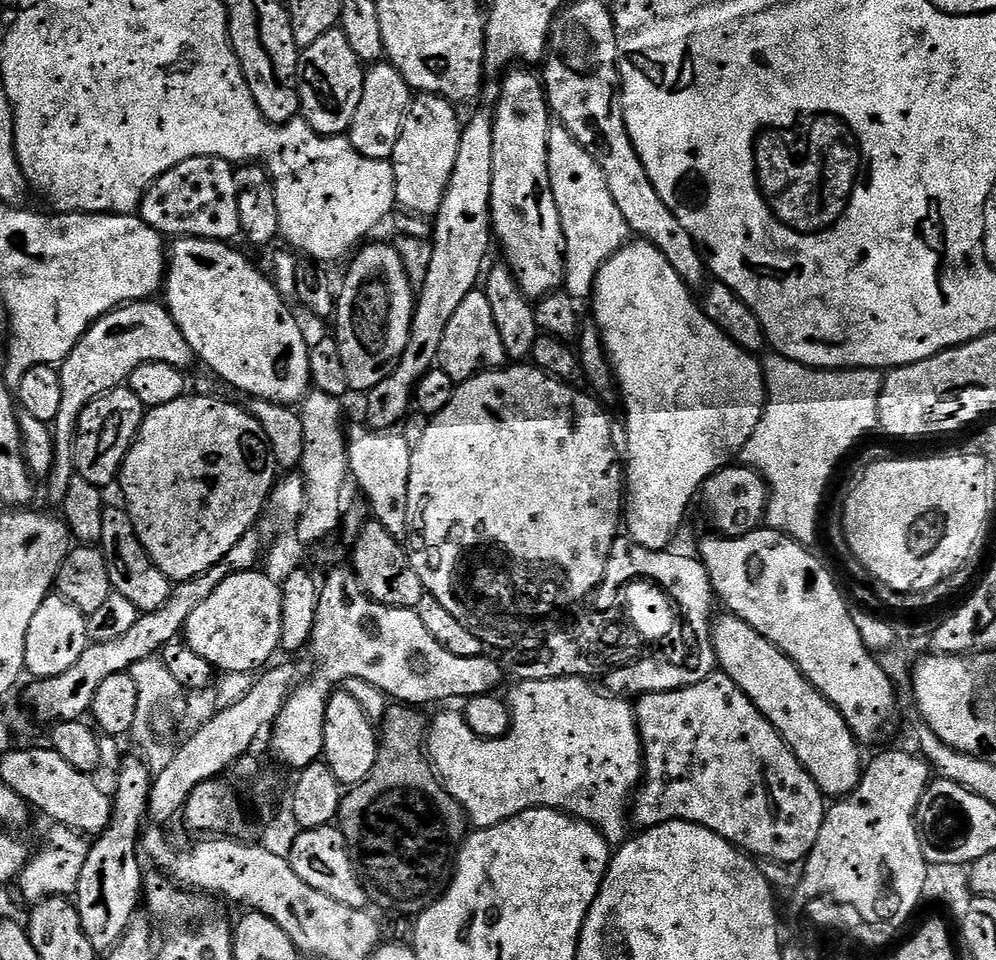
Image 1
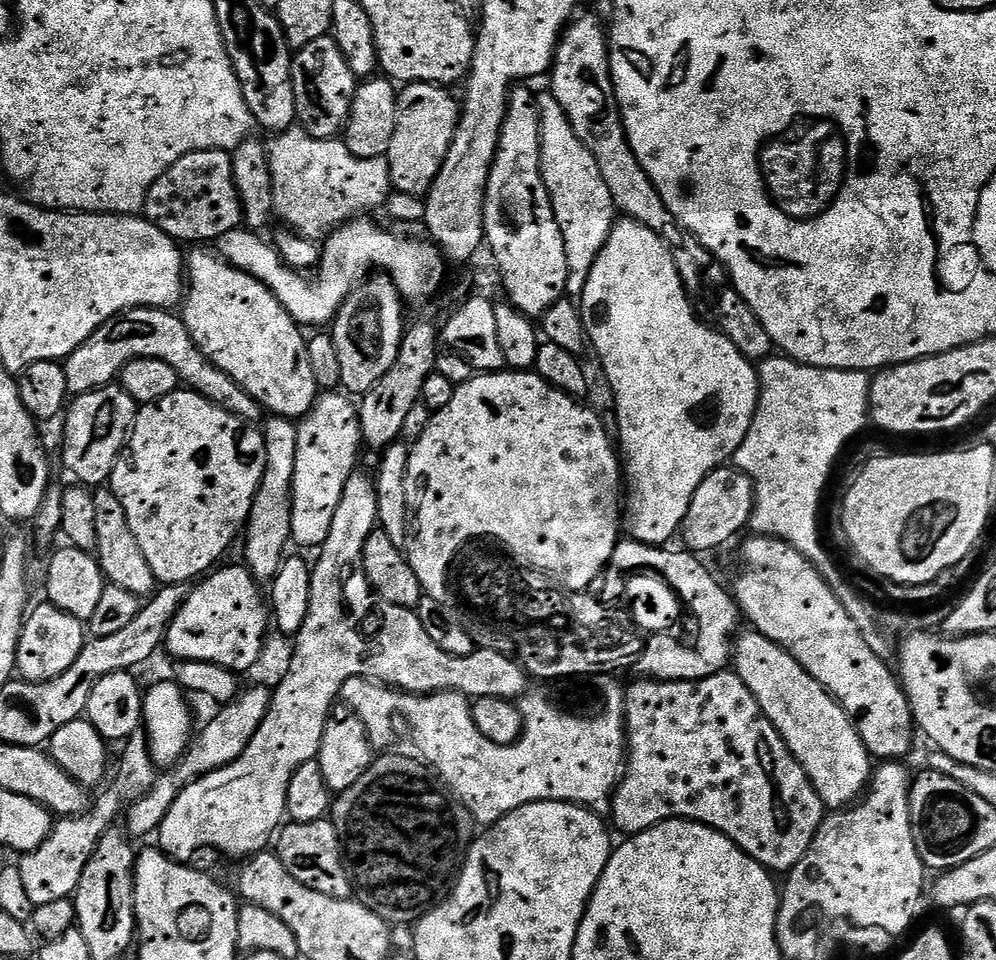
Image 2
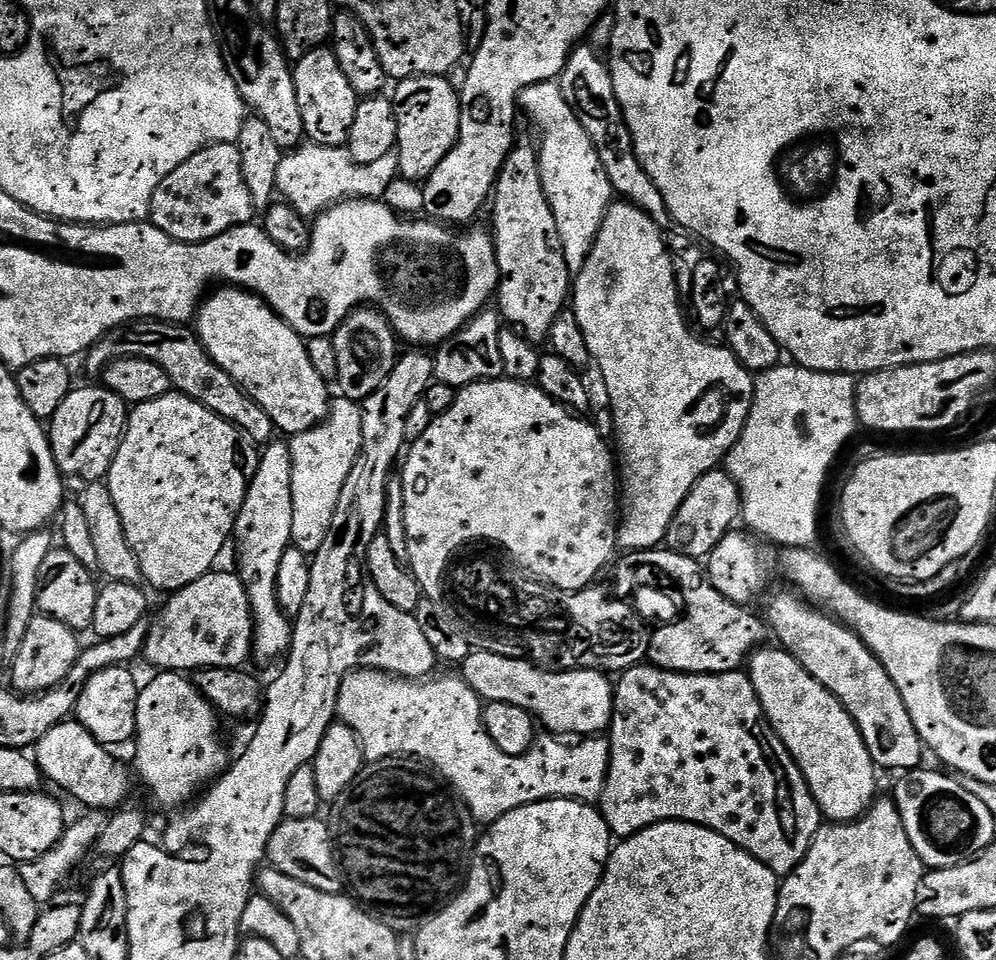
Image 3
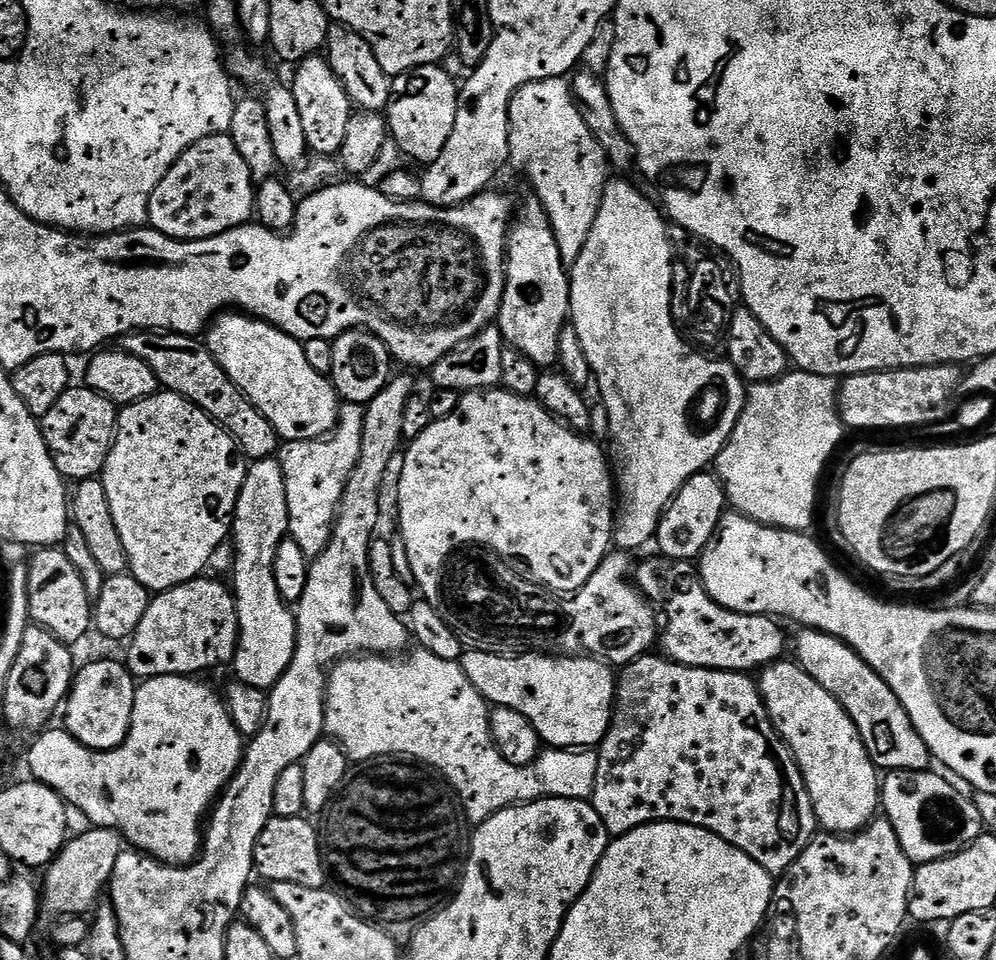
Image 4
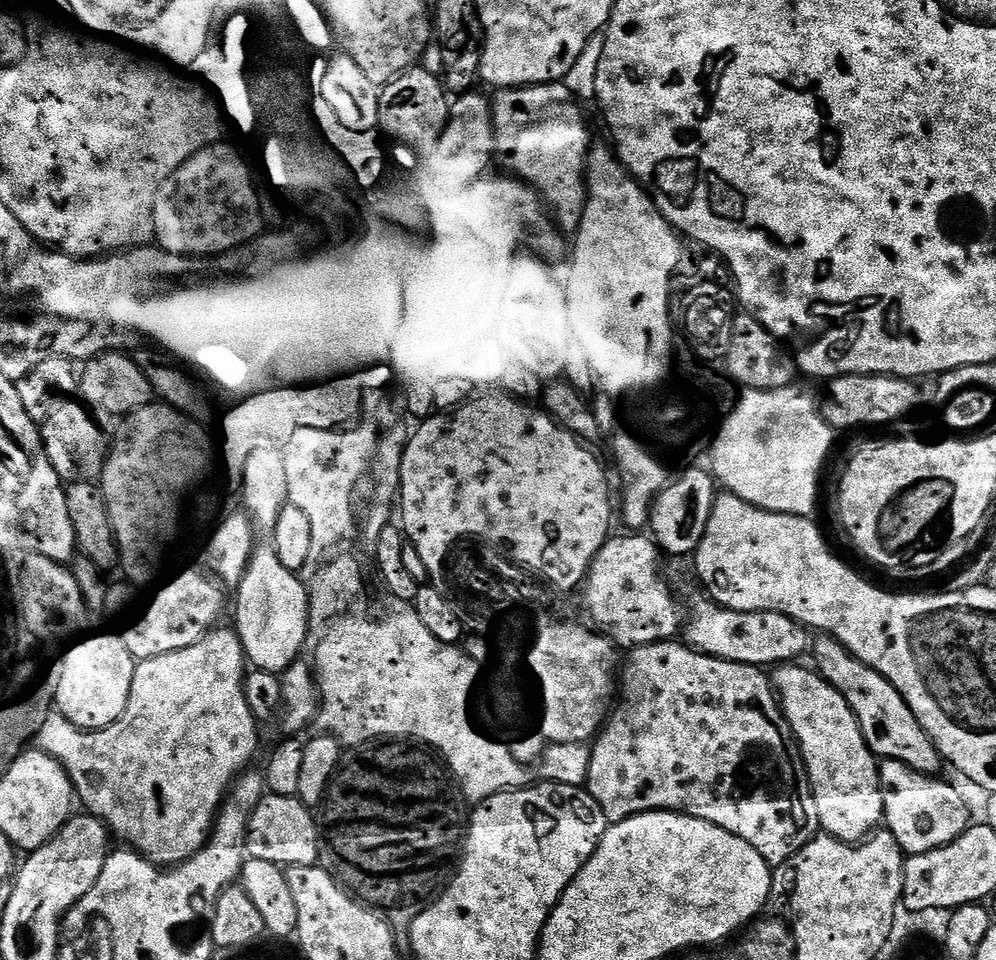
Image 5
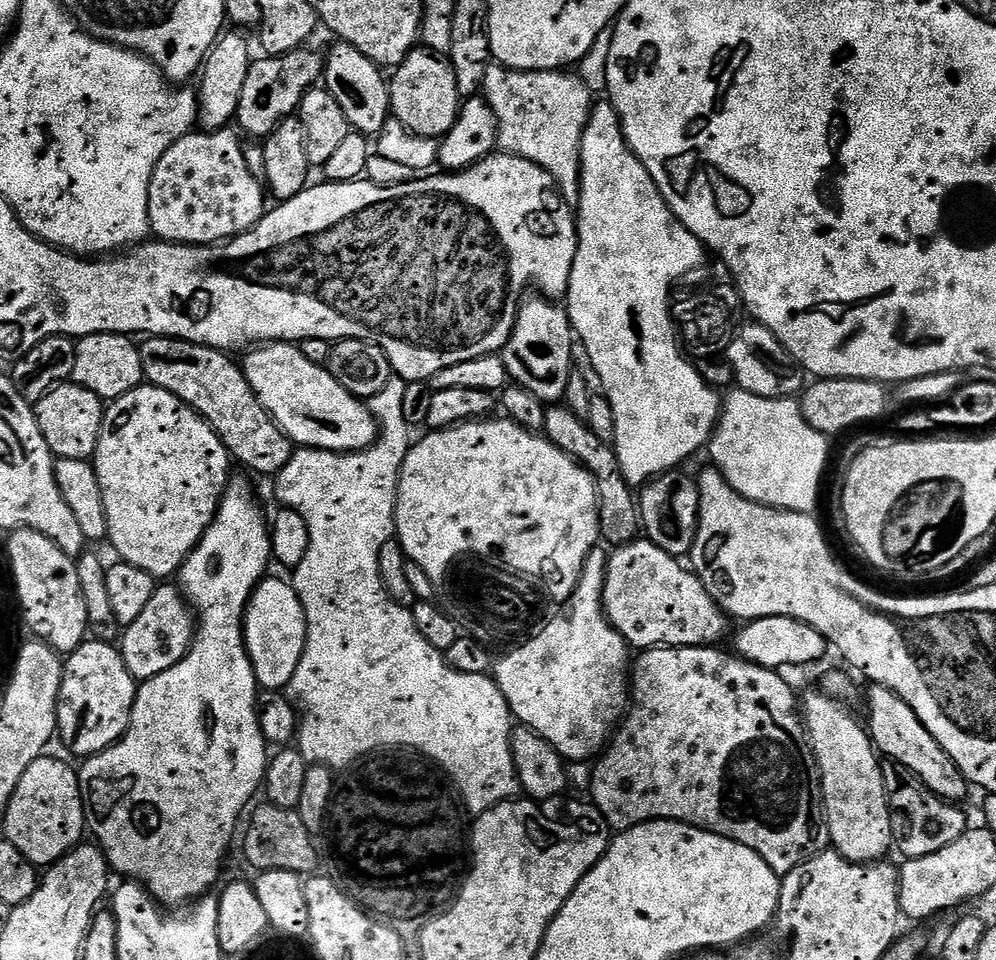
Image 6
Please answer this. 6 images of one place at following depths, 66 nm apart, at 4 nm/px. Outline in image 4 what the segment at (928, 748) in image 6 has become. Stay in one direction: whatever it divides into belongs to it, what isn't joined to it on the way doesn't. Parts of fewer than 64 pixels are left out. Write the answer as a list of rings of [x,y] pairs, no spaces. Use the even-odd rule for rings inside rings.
[[[800,630],[796,636],[796,656],[804,672],[847,710],[877,769],[909,768],[911,772],[923,772],[931,765],[928,763],[933,763],[932,753],[926,742],[922,742],[894,690],[890,690],[888,683],[846,641],[825,632]]]

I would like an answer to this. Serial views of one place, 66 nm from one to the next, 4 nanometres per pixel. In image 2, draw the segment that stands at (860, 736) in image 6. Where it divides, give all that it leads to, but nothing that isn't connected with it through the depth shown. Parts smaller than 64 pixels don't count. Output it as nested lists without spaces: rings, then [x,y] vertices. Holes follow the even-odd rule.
[[[748,630],[748,633],[743,636],[744,633],[734,644],[736,675],[742,678],[742,682],[746,682],[750,694],[754,694],[758,706],[766,714],[768,721],[778,730],[778,734],[792,751],[793,758],[803,766],[809,782],[814,786],[825,809],[839,810],[849,807],[869,787],[870,777],[874,771],[868,748],[856,733],[855,724],[844,713],[843,706],[788,651],[779,648],[770,638],[766,638],[758,631]]]

